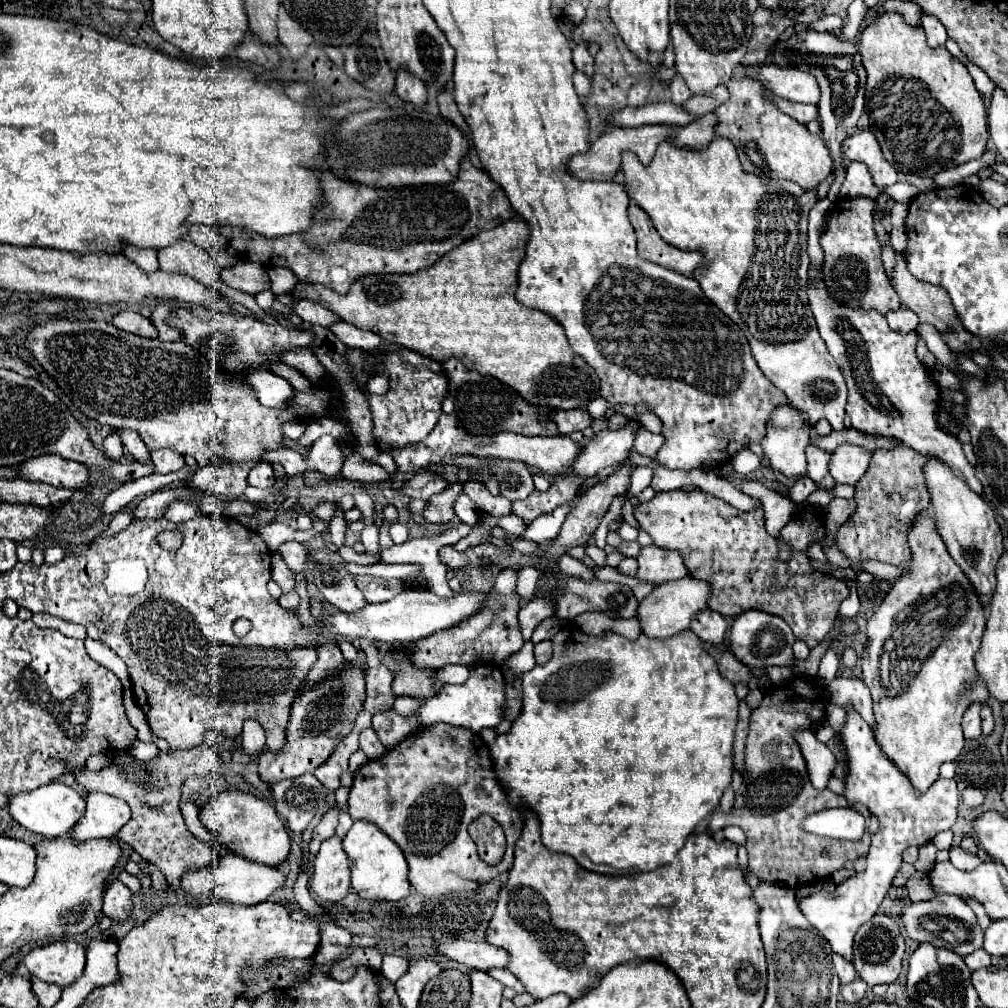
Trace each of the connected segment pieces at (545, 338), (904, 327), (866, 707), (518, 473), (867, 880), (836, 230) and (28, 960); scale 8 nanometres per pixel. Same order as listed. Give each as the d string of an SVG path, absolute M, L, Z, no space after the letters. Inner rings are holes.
M514 218L502 222L492 230L480 232L478 236L466 240L464 244L442 256L434 266L416 274L366 276L358 280L346 296L340 296L338 292L324 286L298 284L292 290L292 296L294 300L320 302L334 314L342 316L342 320L362 330L372 330L386 340L396 342L408 350L416 350L432 360L444 362L446 358L456 356L468 370L498 378L500 382L512 386L522 398L526 398L534 406L564 410L586 408L588 402L598 398L598 374L576 352L572 352L564 328L562 324L558 324L558 320L516 300L518 266L524 258L528 238L530 228L524 224L522 218Z
M900 306L896 312L888 312L886 320L896 332L910 332L918 326L918 316L914 316L914 312L910 312L906 306Z
M836 678L830 682L828 700L838 706L852 706L872 728L876 728L868 686L858 678Z
M454 456L452 462L460 468L468 468L470 472L490 472L498 478L498 486L504 498L508 500L526 500L534 492L532 472L524 462L512 460L492 460L480 456Z
M846 710L848 722L840 732L848 756L848 778L844 796L850 802L862 802L864 806L868 806L868 810L878 820L878 830L876 834L872 834L872 846L866 856L868 866L864 872L844 880L840 886L836 886L834 892L816 892L804 898L798 906L808 918L808 922L828 940L832 950L844 960L852 962L854 934L878 912L878 906L888 894L888 888L892 886L892 880L902 864L904 850L908 846L922 846L930 842L938 832L950 830L956 822L960 796L956 782L946 778L938 778L922 794L916 792L916 788L910 786L910 780L898 770L898 766L890 758L886 758L882 748L878 748L878 742L874 740L874 730L854 710ZM852 750L864 752L858 760L852 760Z
M862 196L840 198L832 204L824 234L820 238L820 246L824 250L824 280L838 302L848 304L852 308L874 308L880 314L886 314L888 310L896 310L900 306L900 300L884 272L884 264L880 258L880 242L874 232L872 210L874 202Z
M76 940L54 942L32 948L26 956L22 956L20 962L40 980L66 988L82 976L86 966L86 950L84 946L76 944Z

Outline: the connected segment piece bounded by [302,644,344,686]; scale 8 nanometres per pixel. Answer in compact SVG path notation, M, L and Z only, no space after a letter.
M322 644L322 648L318 648L318 662L312 666L312 670L308 672L302 686L316 684L328 674L328 670L338 670L342 666L344 666L344 656L342 656L338 644Z

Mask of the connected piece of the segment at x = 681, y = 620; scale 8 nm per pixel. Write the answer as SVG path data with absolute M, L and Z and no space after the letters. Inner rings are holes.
M686 576L682 580L672 580L666 584L656 586L640 604L638 604L638 614L636 618L642 624L642 634L652 636L652 638L670 638L678 632L684 632L690 628L690 622L696 618L698 612L708 608L710 600L710 582L696 580L692 576Z

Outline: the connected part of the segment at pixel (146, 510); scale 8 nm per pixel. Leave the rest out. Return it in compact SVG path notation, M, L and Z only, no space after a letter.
M168 490L154 492L138 504L138 508L134 510L136 518L160 518L164 514L164 508L174 500L178 500L178 490L176 492L168 492Z

